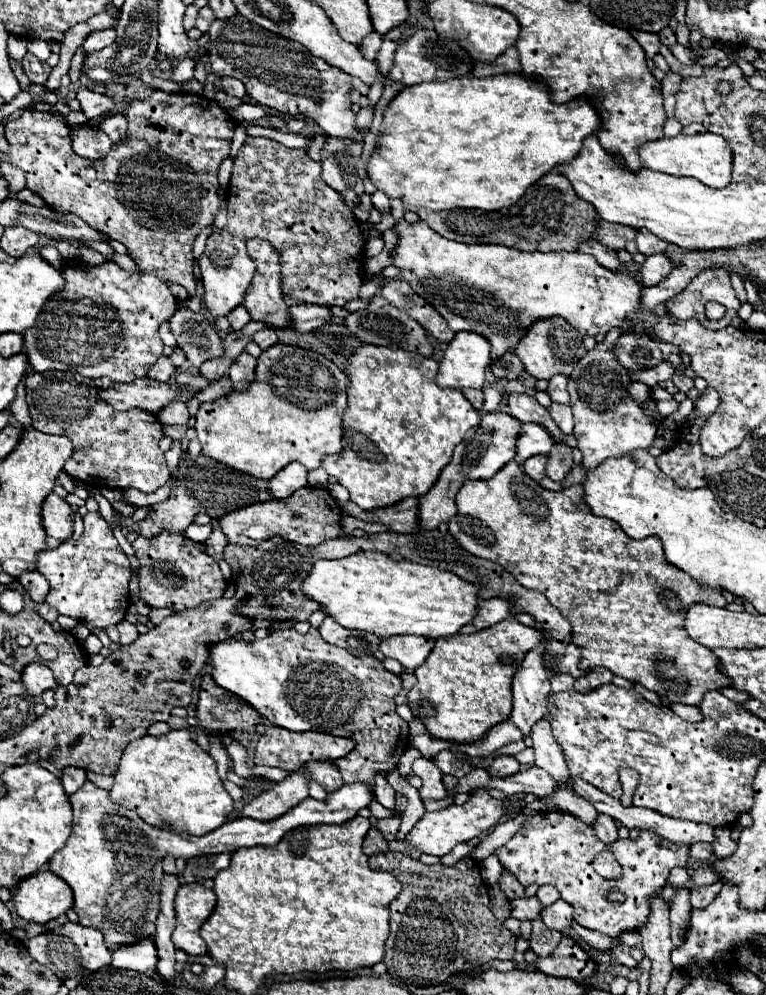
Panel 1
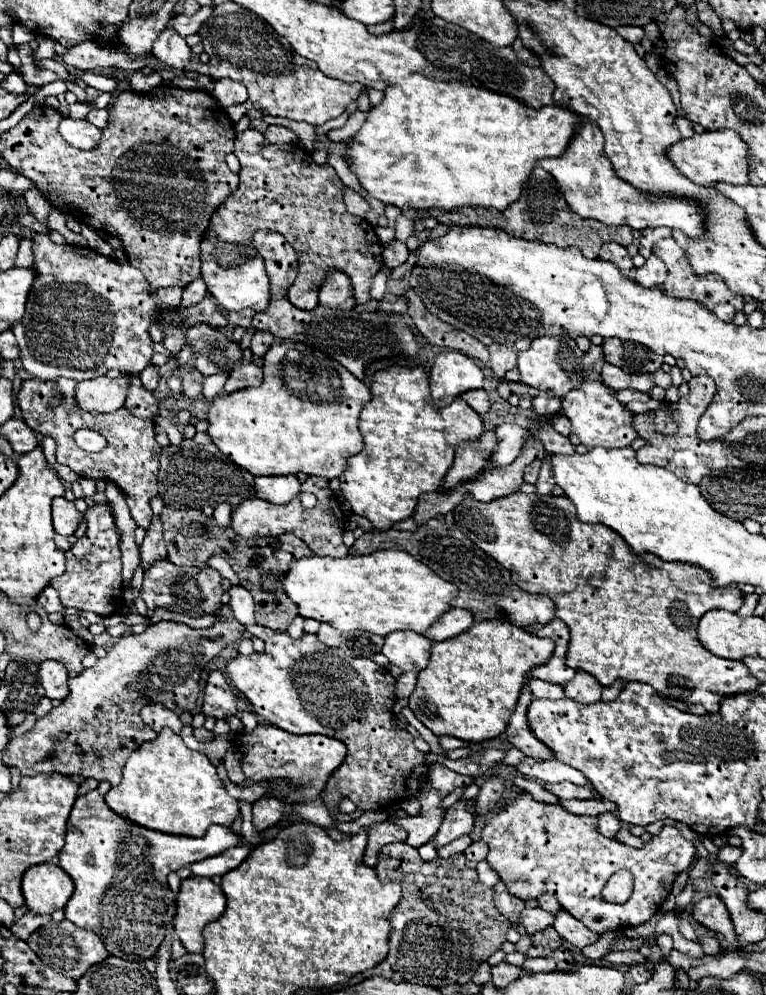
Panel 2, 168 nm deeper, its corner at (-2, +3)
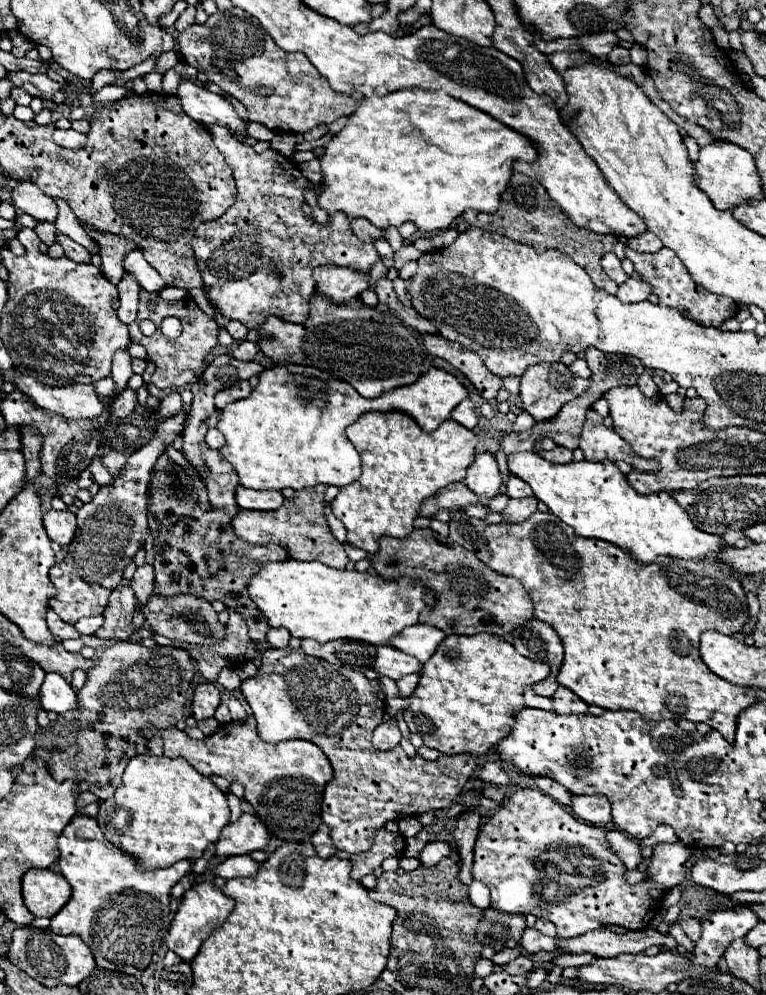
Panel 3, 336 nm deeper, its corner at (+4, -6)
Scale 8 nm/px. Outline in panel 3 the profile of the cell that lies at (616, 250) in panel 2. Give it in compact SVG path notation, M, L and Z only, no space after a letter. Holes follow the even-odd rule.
M608 252L608 254L604 254L602 256L602 268L604 268L604 272L616 282L616 284L624 284L626 280L628 280L628 276L626 276L626 272L622 270L622 266L620 266L620 260L618 260L618 256L614 254L614 252Z

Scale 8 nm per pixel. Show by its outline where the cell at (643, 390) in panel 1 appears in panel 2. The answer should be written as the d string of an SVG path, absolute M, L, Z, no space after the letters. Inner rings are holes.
M624 389L624 391L616 391L620 403L630 403L630 401L650 401L650 395L648 393L638 393L638 391L632 391L632 389Z

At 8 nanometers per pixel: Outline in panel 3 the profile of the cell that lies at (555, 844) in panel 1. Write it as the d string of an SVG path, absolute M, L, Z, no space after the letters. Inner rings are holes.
M522 788L512 794L498 812L480 828L476 846L474 846L474 880L484 882L492 894L492 908L500 912L518 912L518 914L534 914L554 922L560 938L582 936L590 930L606 928L610 924L624 926L626 930L642 930L650 926L650 920L660 914L664 896L668 890L684 880L686 860L690 858L690 848L682 842L662 842L654 846L652 860L646 868L646 878L640 884L624 884L626 866L618 856L608 850L606 828L580 822L572 816L562 804L550 800L550 796ZM546 892L554 898L554 902L546 900Z

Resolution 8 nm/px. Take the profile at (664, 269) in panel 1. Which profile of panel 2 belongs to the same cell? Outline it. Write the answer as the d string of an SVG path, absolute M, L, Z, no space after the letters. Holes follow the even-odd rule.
M652 255L642 267L638 267L634 275L634 281L640 283L642 287L658 287L664 283L664 279L666 279L666 267L662 259L656 255Z

